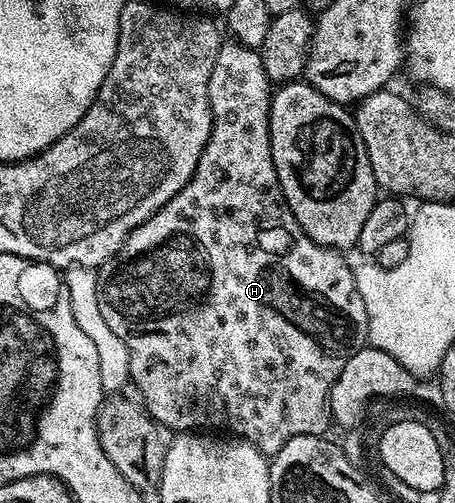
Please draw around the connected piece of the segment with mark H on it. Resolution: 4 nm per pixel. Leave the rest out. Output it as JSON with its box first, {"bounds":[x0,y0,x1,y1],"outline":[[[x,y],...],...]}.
{"bounds":[96,41,368,457],"outline":[[[235,41],[221,42],[219,49],[214,57],[214,65],[210,69],[210,81],[208,82],[208,102],[212,109],[212,132],[206,141],[206,145],[202,149],[202,155],[198,157],[198,165],[194,169],[194,173],[190,177],[190,181],[186,181],[186,185],[178,193],[174,193],[174,197],[170,197],[170,201],[166,201],[166,205],[162,205],[162,209],[158,209],[153,213],[147,221],[142,225],[138,225],[126,237],[126,241],[118,249],[118,253],[114,257],[110,257],[96,271],[96,292],[98,293],[98,309],[102,309],[102,317],[106,320],[106,325],[110,325],[110,329],[114,329],[114,334],[120,338],[122,345],[126,345],[128,350],[128,360],[130,361],[130,369],[128,377],[131,386],[136,386],[136,391],[141,395],[143,406],[149,415],[156,420],[161,428],[169,427],[172,433],[196,433],[201,429],[207,429],[212,433],[221,433],[220,431],[229,431],[229,436],[235,437],[237,440],[244,439],[247,443],[252,444],[255,450],[259,451],[261,456],[271,457],[282,449],[282,445],[286,445],[286,441],[290,441],[299,435],[319,435],[323,436],[327,427],[330,427],[330,412],[328,402],[332,393],[334,381],[338,381],[338,373],[342,373],[342,369],[346,369],[346,361],[350,361],[350,357],[354,357],[354,353],[358,353],[368,343],[368,318],[366,317],[366,305],[362,305],[362,293],[358,293],[358,285],[356,284],[356,276],[353,268],[348,268],[348,263],[344,260],[345,256],[337,251],[334,247],[323,247],[314,242],[308,234],[298,225],[298,221],[293,217],[292,210],[288,204],[284,202],[284,194],[280,192],[280,182],[278,181],[278,173],[274,169],[274,161],[272,160],[272,150],[270,149],[270,129],[268,128],[268,104],[270,102],[270,80],[262,69],[260,54],[257,50],[250,47],[244,47]]]}

